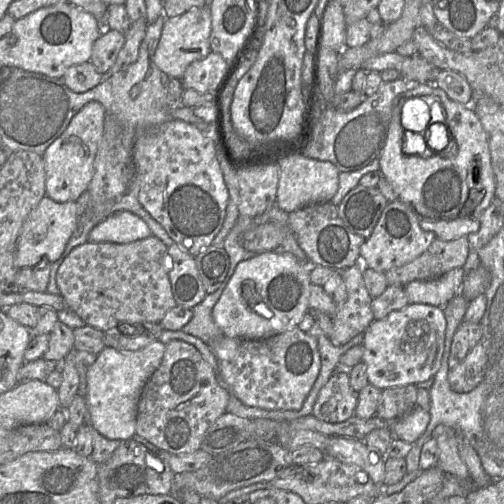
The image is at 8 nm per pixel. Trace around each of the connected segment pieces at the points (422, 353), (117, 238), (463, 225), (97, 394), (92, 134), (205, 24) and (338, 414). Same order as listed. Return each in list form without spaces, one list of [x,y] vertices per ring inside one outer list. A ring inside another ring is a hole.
[[[409,303],[383,319],[374,320],[363,337],[362,362],[366,365],[368,382],[384,390],[433,378],[441,364],[445,329],[443,308],[429,304]]]
[[[119,211],[97,224],[89,233],[88,241],[94,243],[131,243],[152,236],[144,220],[129,211]]]
[[[409,82],[409,89],[393,103],[391,120],[384,147],[380,155],[379,171],[389,182],[398,200],[408,205],[418,218],[424,231],[432,231],[436,238],[451,241],[476,233],[484,211],[495,197],[496,180],[486,132],[471,105],[451,100],[434,83]],[[434,95],[441,104],[448,127],[449,147],[441,152],[425,151],[424,156],[403,152],[404,129],[400,120],[403,103],[416,96]]]
[[[160,340],[137,351],[105,348],[87,370],[86,404],[91,422],[101,435],[111,440],[128,440],[136,434],[138,404],[144,388],[160,366],[166,345]]]
[[[96,101],[87,103],[70,121],[66,130],[44,152],[46,195],[57,203],[77,199],[88,189],[94,172],[94,159],[101,143],[106,111]]]
[[[206,5],[202,8],[192,8],[177,17],[167,18],[153,57],[156,66],[167,76],[181,80],[191,63],[205,58],[211,52],[210,34],[211,11]]]
[[[338,369],[321,388],[313,406],[312,415],[329,423],[344,422],[355,414],[357,396],[358,393],[350,385],[347,369]]]

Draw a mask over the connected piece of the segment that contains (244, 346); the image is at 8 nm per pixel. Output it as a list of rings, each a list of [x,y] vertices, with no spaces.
[[[298,327],[292,328],[283,333],[280,333],[262,340],[231,338],[231,337],[222,335],[218,339],[215,339],[211,343],[211,345],[209,345],[209,347],[214,351],[216,358],[218,360],[219,384],[225,387],[230,394],[234,394],[244,404],[251,407],[265,409],[265,410],[299,410],[302,407],[305,399],[307,398],[311,388],[313,387],[321,367],[321,358],[320,358],[318,343],[316,339],[309,336],[308,333],[303,332]]]

